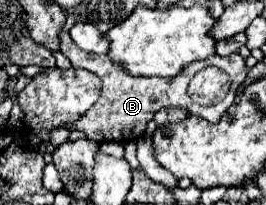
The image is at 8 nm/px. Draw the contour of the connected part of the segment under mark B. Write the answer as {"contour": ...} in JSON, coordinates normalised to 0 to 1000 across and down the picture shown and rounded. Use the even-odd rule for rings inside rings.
{"contour":[[[226,151],[226,249],[263,288],[271,327],[331,337],[331,346],[361,356],[383,385],[383,463],[353,502],[353,522],[338,522],[338,541],[323,541],[293,590],[241,610],[263,639],[316,639],[323,678],[346,678],[361,698],[383,698],[383,688],[451,688],[451,698],[519,688],[541,659],[549,610],[556,610],[556,590],[571,590],[579,551],[594,532],[617,532],[617,522],[692,522],[707,541],[707,561],[737,561],[737,571],[782,580],[789,600],[820,600],[835,580],[835,561],[880,502],[887,434],[932,385],[932,337],[917,317],[917,288],[895,259],[872,259],[857,278],[789,268],[789,278],[744,298],[744,307],[722,307],[722,317],[692,327],[662,376],[598,380],[474,366],[474,346],[459,346],[459,327],[429,327],[429,307],[414,307],[414,288],[398,288],[398,268],[338,268],[323,249],[308,249],[301,229],[286,229],[278,200],[263,190],[263,171],[248,151]],[[782,317],[805,317],[805,327],[835,337],[842,356],[857,356],[872,415],[865,415],[865,444],[842,473],[842,493],[827,493],[827,502],[812,502],[797,522],[759,522],[759,512],[737,512],[707,473],[699,424],[707,424],[714,385],[737,366],[737,346],[752,346],[752,337],[767,337]]]}

